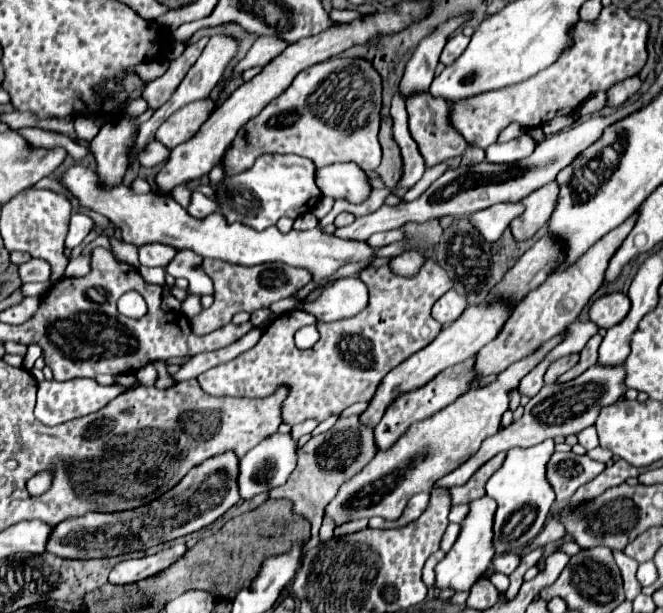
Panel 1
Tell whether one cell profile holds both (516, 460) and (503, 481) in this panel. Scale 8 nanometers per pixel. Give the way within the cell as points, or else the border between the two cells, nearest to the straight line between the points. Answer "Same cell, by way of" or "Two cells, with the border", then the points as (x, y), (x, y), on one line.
Same cell, by way of (507, 471)

